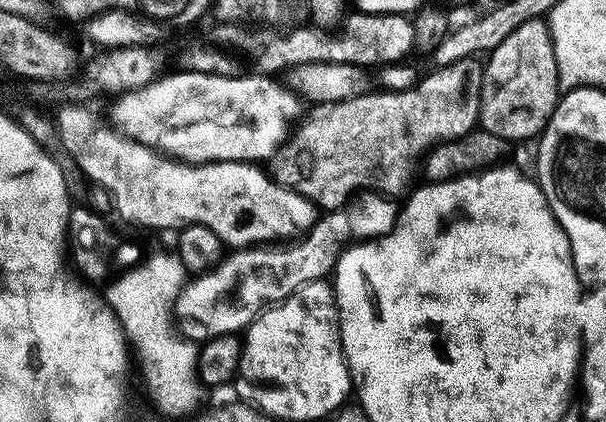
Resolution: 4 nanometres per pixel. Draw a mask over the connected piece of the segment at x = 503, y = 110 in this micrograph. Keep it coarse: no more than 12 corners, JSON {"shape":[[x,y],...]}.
{"shape":[[521,24],[483,67],[478,125],[542,135],[561,97],[551,31]]}

